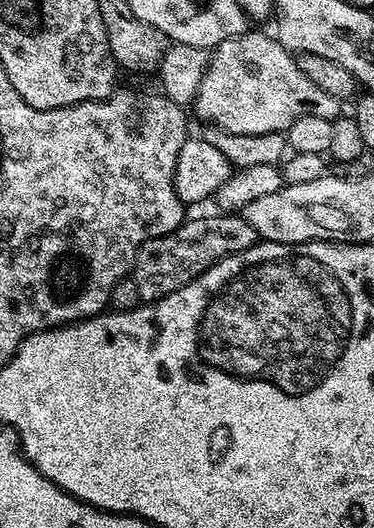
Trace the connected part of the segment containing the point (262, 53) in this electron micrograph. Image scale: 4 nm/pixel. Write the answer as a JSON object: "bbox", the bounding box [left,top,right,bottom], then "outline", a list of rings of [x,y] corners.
{"bbox":[193,28,323,135],"outline":[[[249,28],[236,37],[223,40],[214,47],[205,71],[197,84],[193,110],[204,121],[238,135],[285,132],[301,114],[319,116],[319,92],[323,89],[301,70],[292,51],[285,49],[274,35],[263,34],[259,28]]]}

